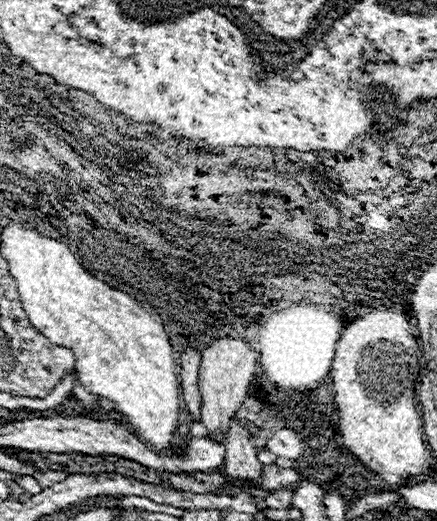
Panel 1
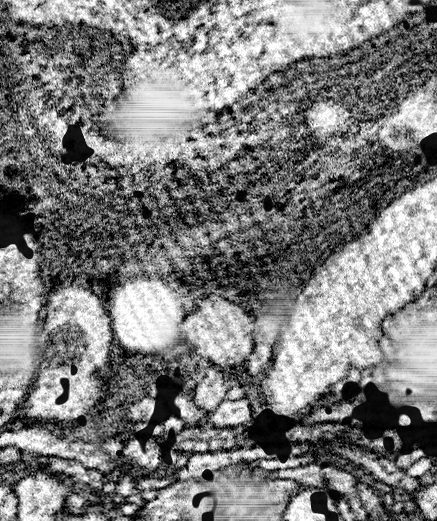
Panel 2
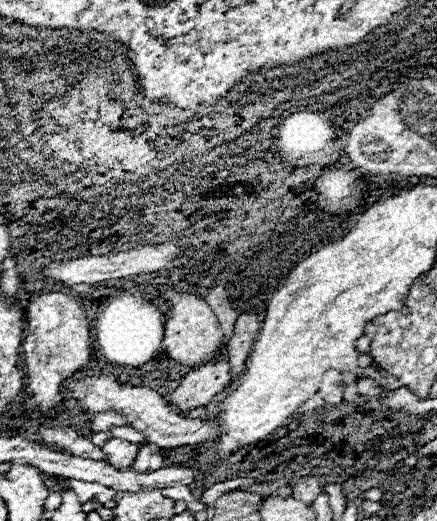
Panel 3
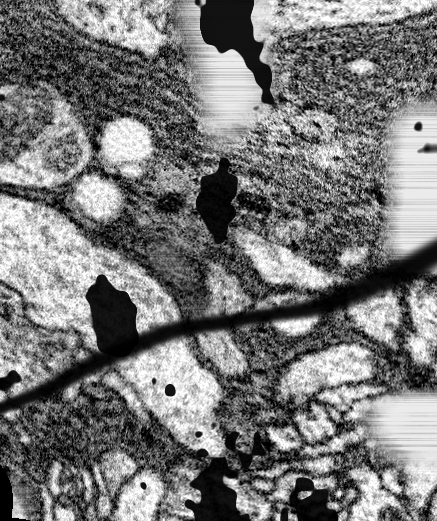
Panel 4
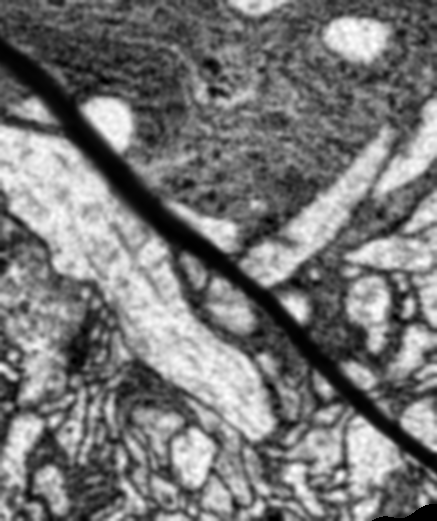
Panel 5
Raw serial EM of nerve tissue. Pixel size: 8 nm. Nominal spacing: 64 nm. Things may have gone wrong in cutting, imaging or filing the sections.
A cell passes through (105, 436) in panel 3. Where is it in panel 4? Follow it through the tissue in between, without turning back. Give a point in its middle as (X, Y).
(358, 409)

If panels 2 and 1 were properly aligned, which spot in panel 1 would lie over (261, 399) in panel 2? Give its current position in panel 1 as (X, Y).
(189, 440)

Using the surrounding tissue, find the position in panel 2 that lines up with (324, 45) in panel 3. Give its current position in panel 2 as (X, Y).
(348, 25)

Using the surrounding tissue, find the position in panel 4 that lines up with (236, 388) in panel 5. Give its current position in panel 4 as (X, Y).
(209, 413)

